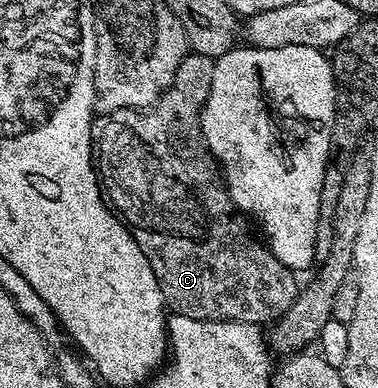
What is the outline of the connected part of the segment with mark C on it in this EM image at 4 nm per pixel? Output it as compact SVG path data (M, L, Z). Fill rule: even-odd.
M189 51L174 74L174 82L153 107L99 113L92 121L92 163L111 207L127 224L142 254L146 254L164 303L175 315L268 326L284 316L296 301L298 276L282 266L267 243L248 229L249 221L233 204L219 164L204 146L200 115L206 98L210 98L215 65L213 57Z

